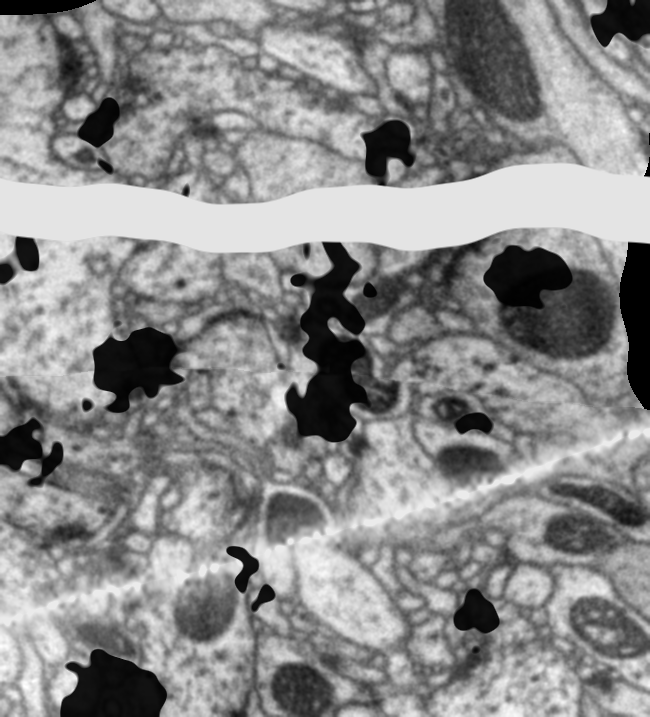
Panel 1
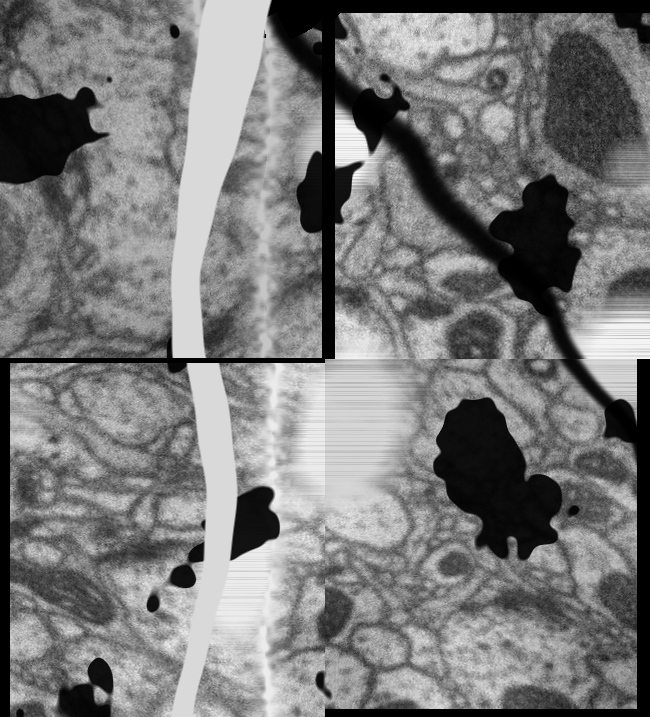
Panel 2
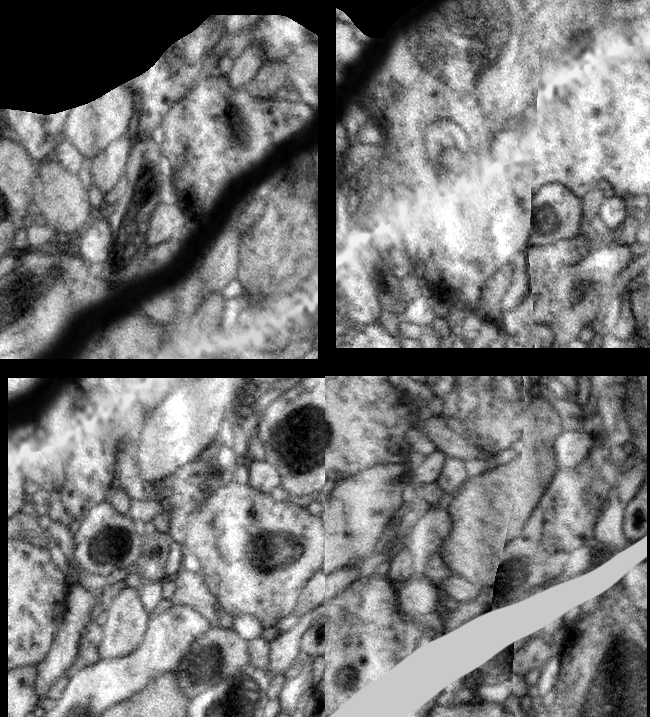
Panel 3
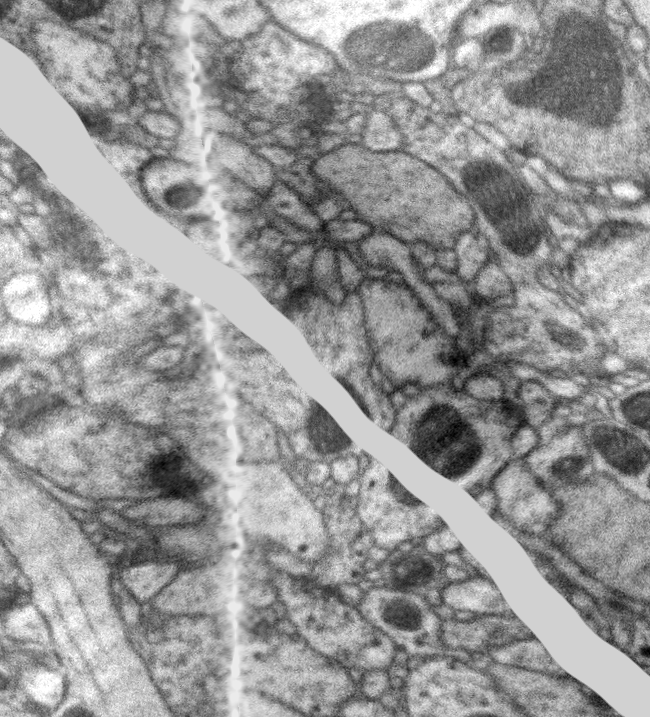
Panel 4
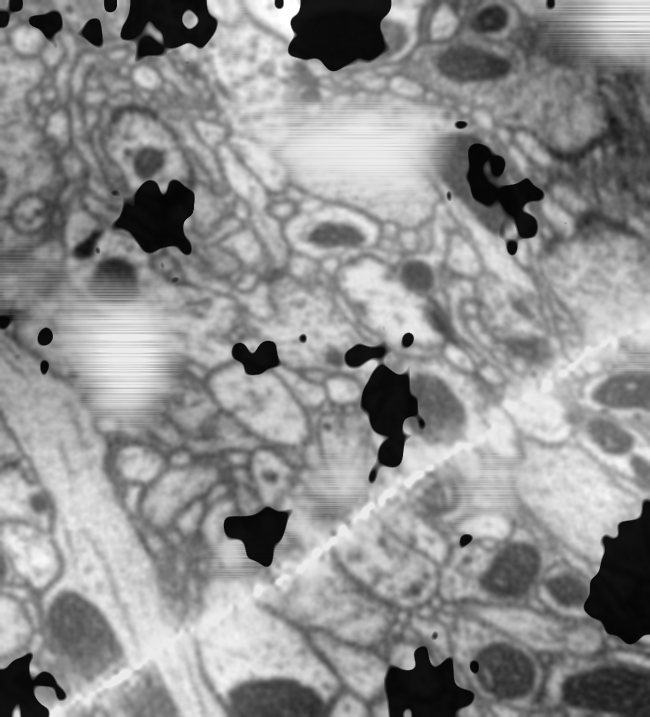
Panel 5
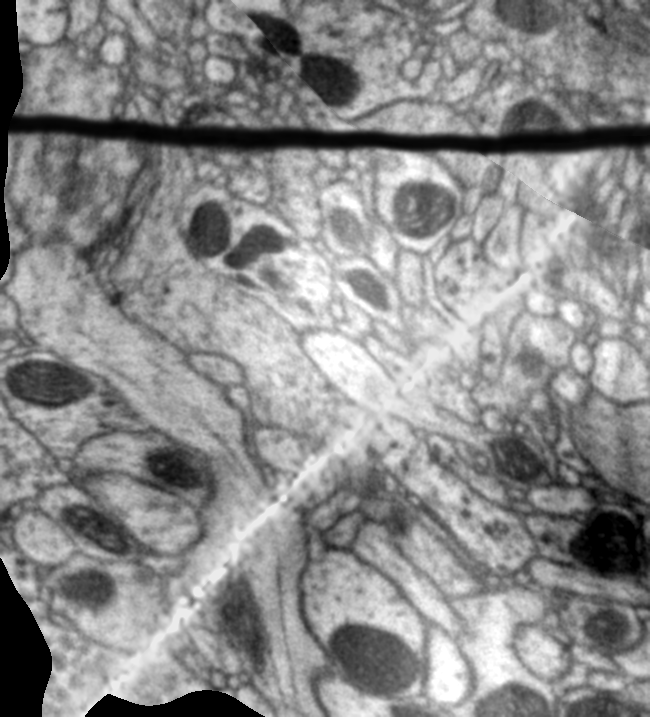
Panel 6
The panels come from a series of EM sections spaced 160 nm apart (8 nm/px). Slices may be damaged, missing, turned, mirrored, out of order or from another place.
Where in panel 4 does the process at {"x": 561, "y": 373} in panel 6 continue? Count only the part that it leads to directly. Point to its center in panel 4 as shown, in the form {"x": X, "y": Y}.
{"x": 524, "y": 504}

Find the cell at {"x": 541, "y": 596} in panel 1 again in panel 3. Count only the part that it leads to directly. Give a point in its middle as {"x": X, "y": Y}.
{"x": 126, "y": 621}

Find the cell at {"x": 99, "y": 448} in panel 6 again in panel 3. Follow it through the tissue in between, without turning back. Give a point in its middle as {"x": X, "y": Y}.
{"x": 163, "y": 226}

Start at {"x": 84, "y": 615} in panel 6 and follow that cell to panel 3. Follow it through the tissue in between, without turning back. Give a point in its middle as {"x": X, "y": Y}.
{"x": 62, "y": 201}

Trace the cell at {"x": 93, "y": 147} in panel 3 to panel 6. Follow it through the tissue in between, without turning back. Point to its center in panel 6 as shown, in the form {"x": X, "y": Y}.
{"x": 41, "y": 538}

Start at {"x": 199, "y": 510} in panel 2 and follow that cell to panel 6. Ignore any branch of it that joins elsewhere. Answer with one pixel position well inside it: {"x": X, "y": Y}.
{"x": 281, "y": 450}

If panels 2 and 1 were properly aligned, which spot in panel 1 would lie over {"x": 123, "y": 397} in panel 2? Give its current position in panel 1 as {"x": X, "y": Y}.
{"x": 87, "y": 454}

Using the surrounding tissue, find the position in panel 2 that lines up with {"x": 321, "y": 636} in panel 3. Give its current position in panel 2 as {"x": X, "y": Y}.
{"x": 551, "y": 375}

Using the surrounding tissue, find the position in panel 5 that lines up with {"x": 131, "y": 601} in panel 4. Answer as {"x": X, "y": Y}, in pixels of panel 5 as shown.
{"x": 134, "y": 481}

